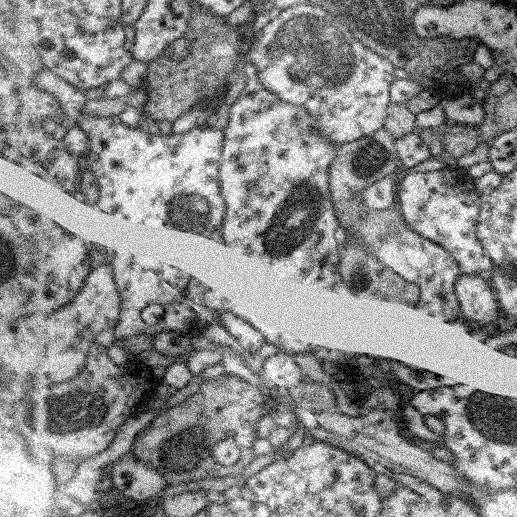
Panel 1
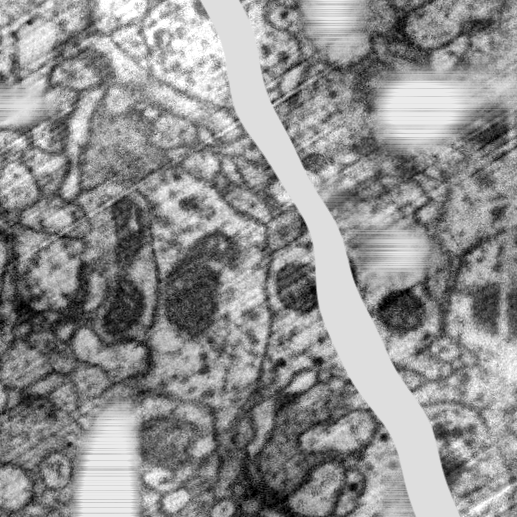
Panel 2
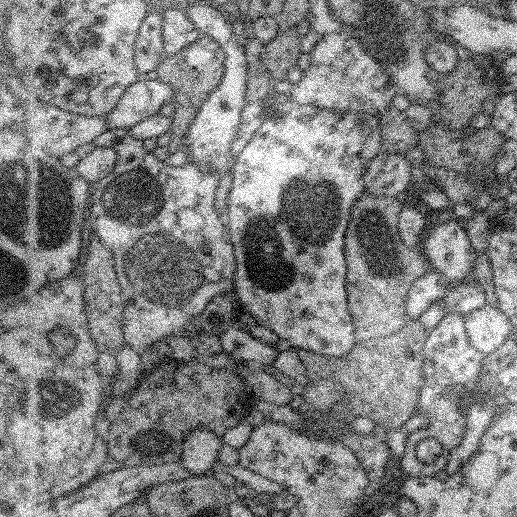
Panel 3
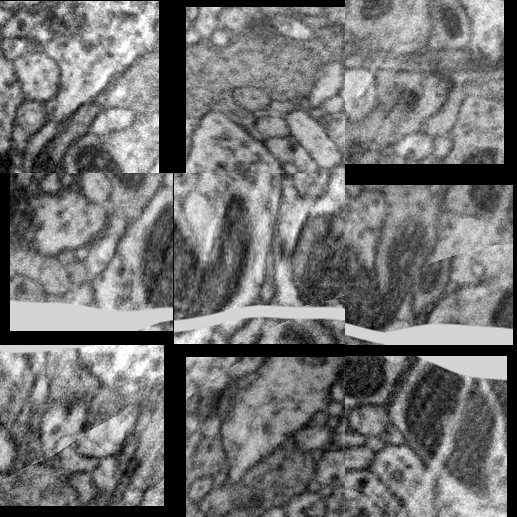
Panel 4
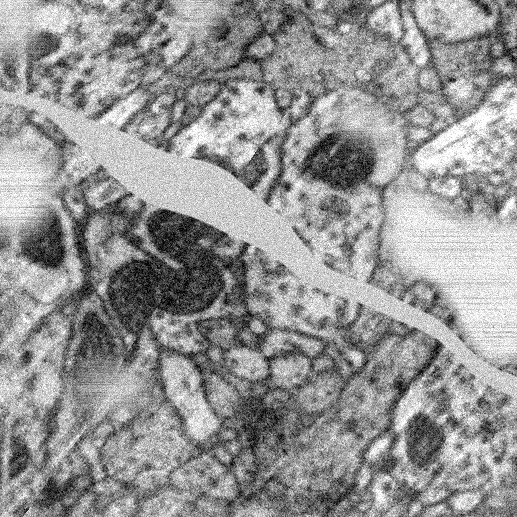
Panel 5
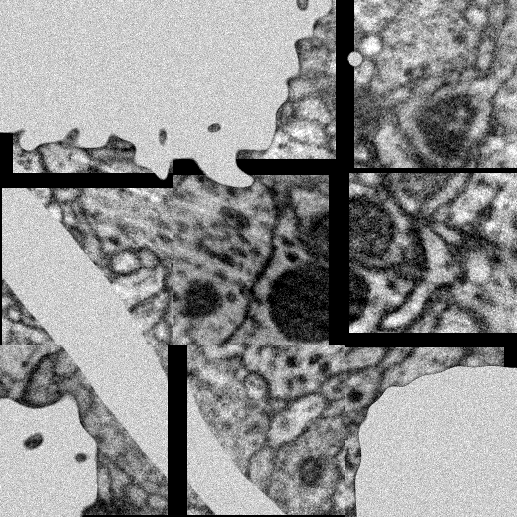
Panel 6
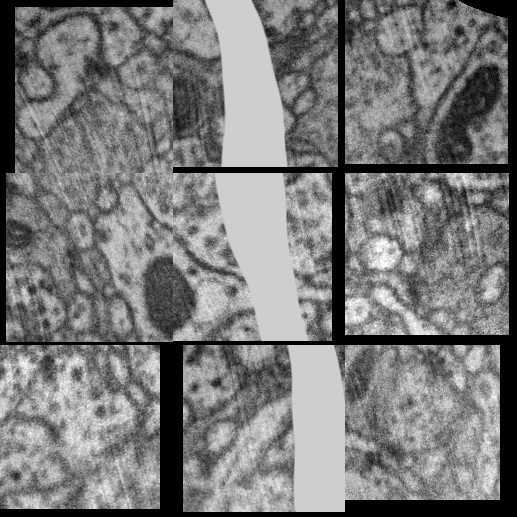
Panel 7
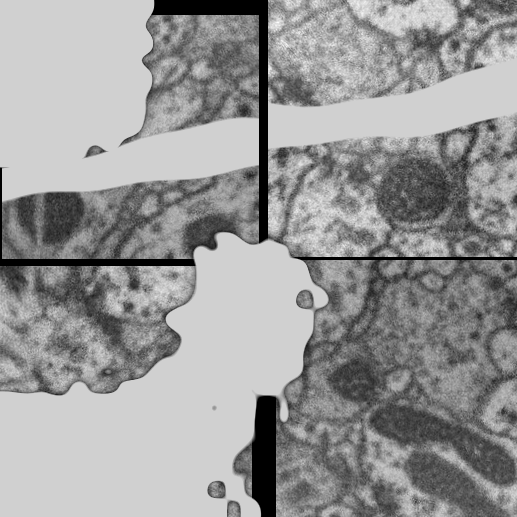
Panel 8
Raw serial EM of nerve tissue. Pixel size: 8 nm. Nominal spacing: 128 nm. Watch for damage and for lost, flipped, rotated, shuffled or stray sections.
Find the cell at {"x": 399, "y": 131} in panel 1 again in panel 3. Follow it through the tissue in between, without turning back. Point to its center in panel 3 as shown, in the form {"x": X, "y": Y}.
{"x": 399, "y": 134}

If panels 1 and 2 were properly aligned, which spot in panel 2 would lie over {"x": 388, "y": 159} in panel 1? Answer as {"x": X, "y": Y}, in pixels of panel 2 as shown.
{"x": 99, "y": 327}

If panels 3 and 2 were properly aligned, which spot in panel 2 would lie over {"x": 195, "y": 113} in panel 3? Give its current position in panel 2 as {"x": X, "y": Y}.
{"x": 297, "y": 416}

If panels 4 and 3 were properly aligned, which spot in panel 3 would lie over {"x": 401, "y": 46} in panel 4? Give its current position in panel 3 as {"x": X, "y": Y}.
{"x": 167, "y": 494}

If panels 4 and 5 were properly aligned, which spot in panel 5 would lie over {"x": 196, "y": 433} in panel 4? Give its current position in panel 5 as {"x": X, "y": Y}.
{"x": 285, "y": 85}

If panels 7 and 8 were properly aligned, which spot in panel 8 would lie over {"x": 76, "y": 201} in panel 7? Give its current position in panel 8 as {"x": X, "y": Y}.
{"x": 281, "y": 54}

